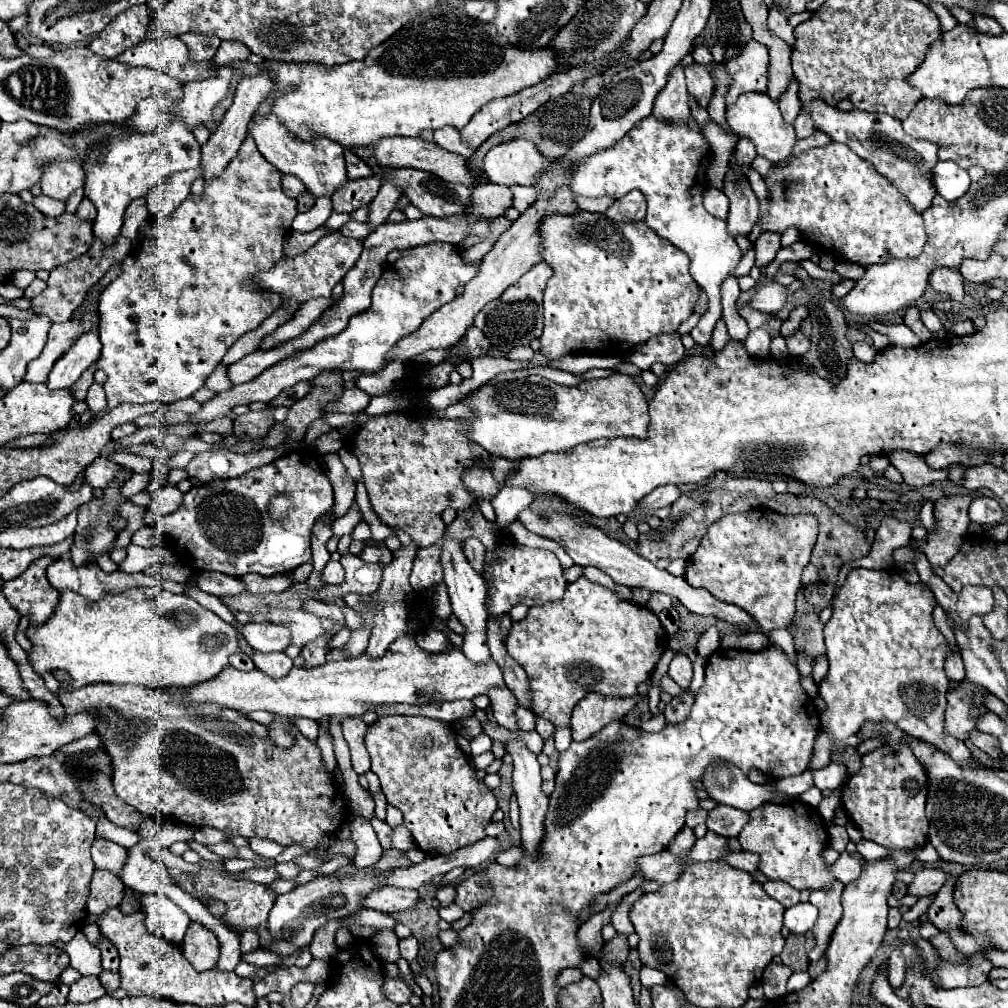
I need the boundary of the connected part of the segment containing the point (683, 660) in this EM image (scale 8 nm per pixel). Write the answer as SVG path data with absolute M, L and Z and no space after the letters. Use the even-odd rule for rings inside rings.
M676 654L670 662L668 676L686 690L692 682L692 662L690 662L690 658L686 654Z

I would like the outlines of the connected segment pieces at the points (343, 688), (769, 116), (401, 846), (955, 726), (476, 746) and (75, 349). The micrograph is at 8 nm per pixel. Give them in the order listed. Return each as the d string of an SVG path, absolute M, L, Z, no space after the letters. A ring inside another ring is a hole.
M400 636L400 640L392 642L388 652L380 658L370 658L366 652L362 656L356 656L352 660L342 662L326 662L316 668L292 668L288 676L280 680L272 680L270 676L264 676L260 670L252 672L240 672L232 666L224 668L220 676L202 682L190 690L184 692L182 702L216 702L226 708L234 708L242 714L254 712L254 710L266 710L278 716L306 716L312 720L320 720L322 716L362 716L366 712L366 706L378 706L378 704L430 704L430 702L450 702L450 700L472 700L474 696L488 694L488 688L504 684L502 670L494 660L490 660L484 666L474 666L458 648L452 652L440 652L440 654L428 654L422 648L416 646L414 638Z
M760 92L742 94L732 106L726 108L726 122L728 122L728 126L732 128L734 134L748 138L756 146L758 156L768 158L770 162L784 160L792 152L792 148L796 146L794 126L788 126L782 120L778 104L768 94L760 94Z
M398 826L392 830L392 844L394 848L398 850L410 850L414 846L414 840L412 840L412 834L408 832L406 826Z
M962 680L950 688L946 694L946 732L958 740L968 740L970 732L976 730L976 716L988 712L984 704L986 694L988 690L984 686L972 684L968 680Z
M480 734L478 738L472 738L470 740L470 754L472 756L478 756L482 752L488 752L490 746L492 746L492 740L486 734Z
M96 330L88 332L88 336L80 336L80 340L54 364L46 386L50 390L70 388L82 376L82 372L98 358L100 358L100 338Z

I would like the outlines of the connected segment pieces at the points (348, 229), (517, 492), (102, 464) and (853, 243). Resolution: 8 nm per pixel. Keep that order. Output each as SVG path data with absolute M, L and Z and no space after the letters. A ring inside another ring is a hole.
M348 220L348 222L340 228L340 232L342 232L344 236L356 238L356 240L364 240L364 236L368 236L368 234L370 234L370 228L368 228L368 224L364 224L364 222Z
M502 488L494 498L492 498L492 508L496 512L496 524L498 526L508 526L518 518L518 514L532 504L532 496L526 488Z
M96 458L96 462L92 462L88 468L88 484L92 488L104 490L116 480L120 468L124 468L124 466L112 462L112 460L106 460L106 458Z
M832 142L822 148L812 148L788 166L774 166L766 176L766 186L770 190L770 210L762 222L762 232L784 232L794 226L802 232L802 238L810 244L818 244L832 252L836 260L856 262L860 266L884 264L892 258L916 258L926 244L926 230L922 214L918 214L912 204L894 188L890 180L876 172L876 168L848 150L846 144Z

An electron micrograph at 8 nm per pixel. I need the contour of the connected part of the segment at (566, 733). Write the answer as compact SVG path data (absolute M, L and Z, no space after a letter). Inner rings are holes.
M558 727L554 731L554 743L558 752L565 751L573 741L570 727Z

